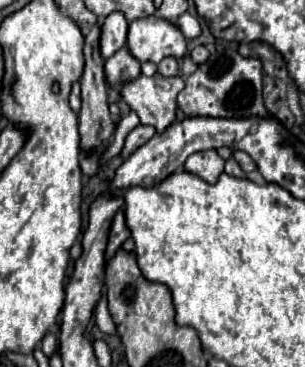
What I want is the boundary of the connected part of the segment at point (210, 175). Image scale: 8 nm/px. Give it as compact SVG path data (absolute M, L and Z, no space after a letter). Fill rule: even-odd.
M206 150L206 152L196 152L192 154L186 164L184 170L190 174L200 176L202 180L206 180L208 184L214 184L218 180L218 176L224 172L224 160L216 154L216 150Z

